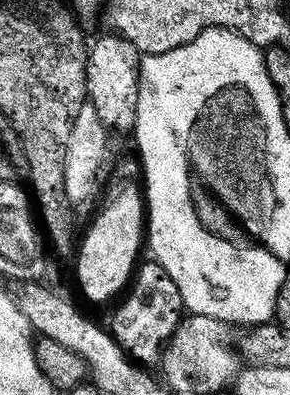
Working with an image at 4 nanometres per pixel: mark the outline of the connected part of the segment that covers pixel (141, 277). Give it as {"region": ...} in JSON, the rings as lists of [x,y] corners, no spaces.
{"region":[[[156,260],[144,261],[137,266],[128,292],[117,302],[118,310],[108,324],[108,329],[131,361],[143,367],[151,367],[150,365],[157,366],[163,360],[164,346],[182,322],[184,306],[176,283],[172,283],[172,275],[168,275],[168,271],[164,271],[164,267],[160,267]]]}

